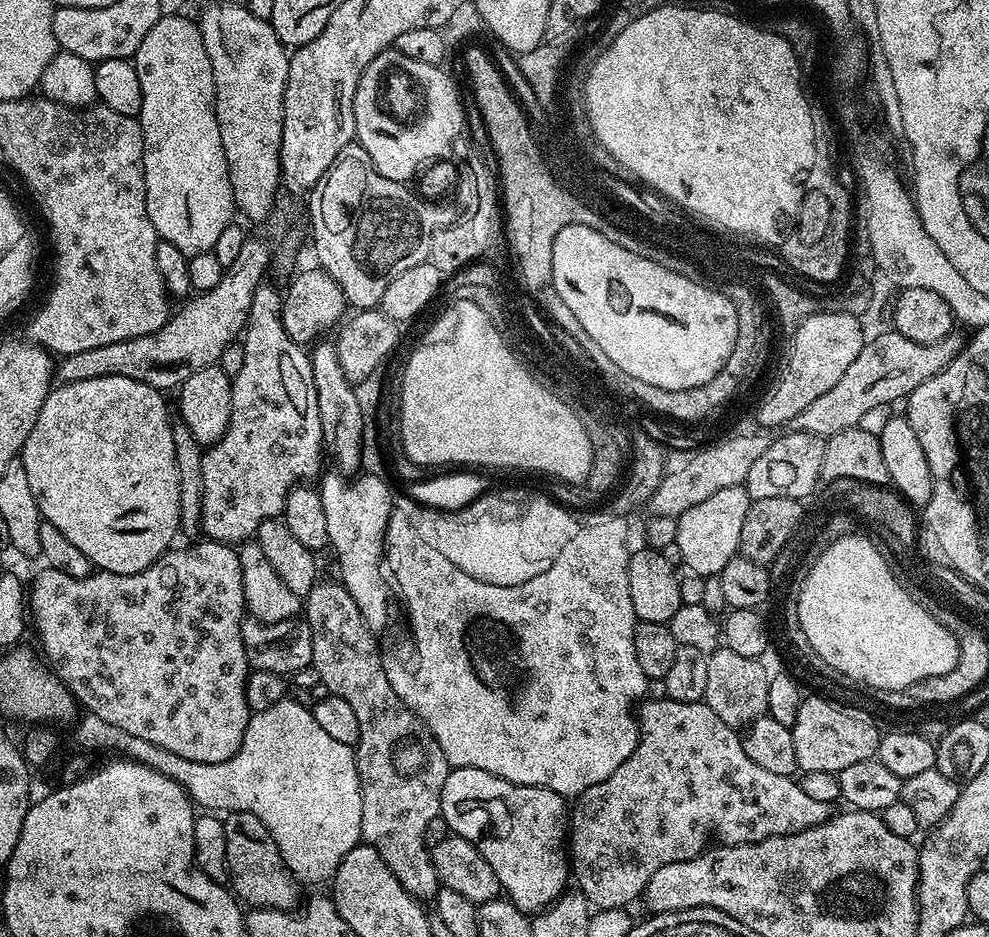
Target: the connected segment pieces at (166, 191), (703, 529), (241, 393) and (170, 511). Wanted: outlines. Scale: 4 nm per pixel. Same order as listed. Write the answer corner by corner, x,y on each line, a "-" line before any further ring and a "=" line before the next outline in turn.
184,14
161,15
150,34
142,38
134,63
138,82
142,82
142,110
138,119
144,135
146,214
150,214
150,222
154,222
157,237
176,246
185,256
211,252
222,230
233,223
232,212
235,213
237,207
216,117
214,70
210,66
210,57
206,55
199,23
195,19
187,20
=
747,487
727,488
718,490
711,498
705,498
676,517
678,522
678,538
676,542
682,550
682,565
691,575
719,575
720,571
737,556
742,542
742,526
746,523
746,510
753,499
748,494
=
265,282
254,290
248,322
242,333
244,357
242,370
232,377
232,397
228,425
224,437
203,449
202,506
200,527
203,535
221,544
239,545
253,539
262,522
275,520
283,513
288,491
301,482
312,482
321,475
320,456
324,452
322,422
318,418
318,398
314,394
314,374
310,370
307,351
286,334
280,317
284,309
281,289
=
103,376
102,378
86,378
86,382
57,383
49,392
46,402
42,402
42,410
38,410
38,418
30,430
22,449
22,459
26,466
26,474
30,477
30,490
38,502
41,517
50,522
50,526
58,526
69,542
74,542
86,558
99,571
114,574
138,574
138,570
146,570
163,552
173,547
172,539
180,532
180,503
178,502
178,470
174,462
172,449
172,430
168,412
164,409
165,393
161,389
150,386
146,382
134,382
134,378
121,376

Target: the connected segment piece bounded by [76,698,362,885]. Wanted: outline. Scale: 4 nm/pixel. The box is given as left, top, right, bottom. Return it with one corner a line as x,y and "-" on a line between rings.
283,698
269,709
253,711
248,717
246,734
242,738
242,746
238,746
238,754
234,754
234,758
226,758
226,762
213,764
178,758
178,754
170,754
170,750
154,746
154,742
134,738
134,734
126,734
126,730
119,726
110,726
110,722
98,718
98,714
93,712
84,712
81,717
76,724
76,740
81,744
81,749
106,748
114,751
114,754
123,754
129,760
150,766
150,770
158,770
158,774
166,774
166,778
178,782
178,786
188,793
193,805
200,807
201,804
201,809
221,808
220,812
224,814
254,814
254,818
258,818
262,826
270,830
270,838
278,846
286,866
305,885
331,881
342,860
361,843
362,794
353,745
330,738
330,734
325,734
322,726
314,722
311,707
303,708
296,700

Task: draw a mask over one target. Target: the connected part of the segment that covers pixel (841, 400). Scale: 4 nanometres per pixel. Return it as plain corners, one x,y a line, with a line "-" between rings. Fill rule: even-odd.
956,330
933,344
910,342
910,338
898,331
887,331
865,342
858,358
850,362
846,374
838,378
835,386
826,390
826,394
821,394
815,402
810,402
802,414
792,419
791,427
795,431
827,438
857,427
866,410
892,406
895,400
903,401
918,386
922,386
926,378
934,378
934,374
942,371
964,349
966,343
965,337
960,337

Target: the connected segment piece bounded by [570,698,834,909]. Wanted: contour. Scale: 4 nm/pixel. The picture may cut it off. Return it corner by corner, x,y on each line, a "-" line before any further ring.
648,698
639,705
635,718
636,725
640,728
640,737
634,746
634,754
630,754
630,758
626,758
626,762
622,762
622,766
618,766
618,770
614,770
614,774
606,778
606,782
598,782
598,786
590,786
590,790
575,797
570,808
570,872
575,883
576,880
580,883
577,884
579,891
584,893
589,905
597,909
627,909
631,900
639,901
643,897
644,887
650,882
650,878
654,878
654,874
658,874
658,870
662,870
662,866
670,866
670,862
682,862
701,855
709,847
708,839
712,835
716,835
717,841
725,844
753,844
766,838
810,830
814,826
826,823
834,814
833,805
810,798
793,777
774,774
762,766
757,766
751,758
746,758
741,733
735,728
726,726
726,722
722,722
722,718
718,718
718,714
714,714
714,710
710,710
706,703
695,700
683,704
667,698
662,700

